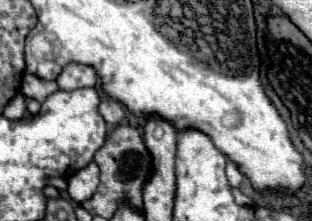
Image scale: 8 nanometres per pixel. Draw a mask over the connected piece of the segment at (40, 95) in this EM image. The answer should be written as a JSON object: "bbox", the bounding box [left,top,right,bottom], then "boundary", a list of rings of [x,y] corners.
{"bbox":[20,72,56,102],"boundary":[[[26,72],[24,78],[22,78],[22,88],[20,92],[26,96],[26,98],[34,98],[38,102],[44,102],[52,92],[56,92],[56,82],[50,82],[50,80],[42,80],[38,78],[36,74],[30,74]]]}

